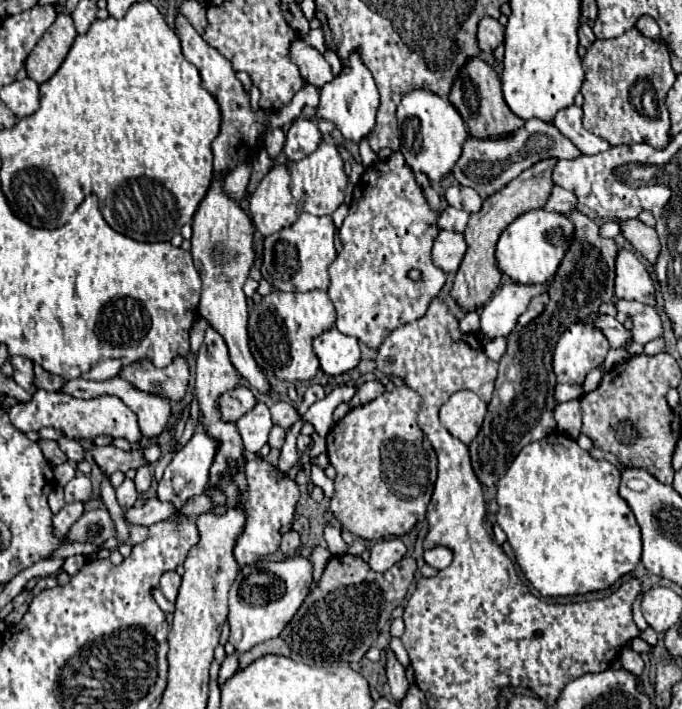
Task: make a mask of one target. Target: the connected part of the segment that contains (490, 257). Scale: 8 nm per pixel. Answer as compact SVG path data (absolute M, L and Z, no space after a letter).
M545 159L535 163L533 167L529 167L527 171L523 171L519 177L515 177L515 181L511 181L511 185L505 185L499 193L493 193L491 197L485 199L481 211L473 213L467 229L463 233L465 241L467 241L467 253L455 273L453 279L453 287L451 287L451 297L455 299L455 303L465 311L475 311L477 307L481 307L501 285L501 271L495 267L495 243L499 239L499 235L503 233L503 229L513 223L519 215L531 211L531 209L541 209L551 193L553 181L551 181L551 171L555 167L557 159Z

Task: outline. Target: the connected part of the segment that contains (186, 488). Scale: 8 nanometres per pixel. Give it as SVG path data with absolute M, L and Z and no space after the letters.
M203 431L195 433L191 437L191 441L179 453L175 453L171 463L167 465L165 475L157 485L159 501L171 501L171 505L179 505L179 509L181 509L183 505L187 505L187 501L191 501L191 497L197 497L199 493L203 493L207 489L209 467L213 463L215 451L217 451L217 441L215 439L211 439Z

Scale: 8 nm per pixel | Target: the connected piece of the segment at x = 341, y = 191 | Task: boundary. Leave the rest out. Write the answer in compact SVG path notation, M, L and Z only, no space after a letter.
M321 143L315 153L289 165L289 171L291 171L291 193L301 211L313 215L331 215L343 203L347 189L347 175L343 171L343 159L333 143Z

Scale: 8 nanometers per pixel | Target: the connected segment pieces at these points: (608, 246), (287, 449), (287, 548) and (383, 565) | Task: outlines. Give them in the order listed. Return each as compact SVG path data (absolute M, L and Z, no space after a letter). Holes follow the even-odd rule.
M573 209L567 217L575 225L575 237L555 273L555 279L549 285L549 303L547 309L523 329L515 329L507 339L507 351L499 361L499 377L495 381L495 395L489 403L483 427L469 445L471 465L477 479L491 487L495 485L509 469L509 463L517 457L521 447L531 441L539 441L555 429L553 409L555 409L555 373L551 367L551 353L569 325L575 325L579 319L599 313L603 303L613 301L613 281L615 281L615 255L617 243L613 239L603 239L599 227L593 219L585 217ZM509 381L515 387L515 397L509 403L501 403L497 391Z
M297 421L297 423L287 431L287 439L285 439L285 445L281 447L281 455L279 455L279 461L277 461L279 473L289 473L289 471L299 463L299 453L297 453L297 447L295 447L295 439L297 439L297 435L299 435L301 425L303 425L303 421Z
M289 529L289 531L285 531L283 533L283 537L281 537L281 551L285 553L285 555L295 555L295 551L299 549L299 545L301 545L301 541L299 541L299 533L295 531L295 529Z
M383 539L373 543L371 547L371 557L369 557L369 567L377 573L383 573L391 569L397 561L405 557L405 545L401 539Z

